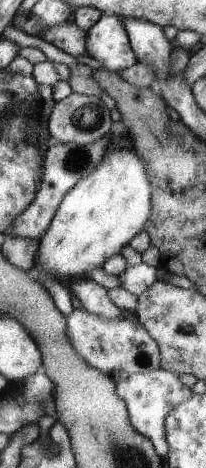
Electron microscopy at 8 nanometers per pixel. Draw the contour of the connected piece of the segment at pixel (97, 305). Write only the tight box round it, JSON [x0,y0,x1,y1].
[67,278,125,321]

